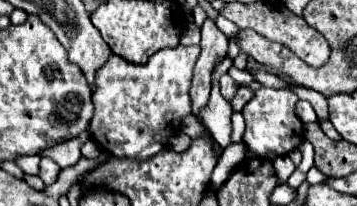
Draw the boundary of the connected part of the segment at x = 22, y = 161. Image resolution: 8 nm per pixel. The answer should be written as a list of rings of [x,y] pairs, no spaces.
[[[18,156],[16,164],[24,170],[24,174],[38,174],[40,156]]]

